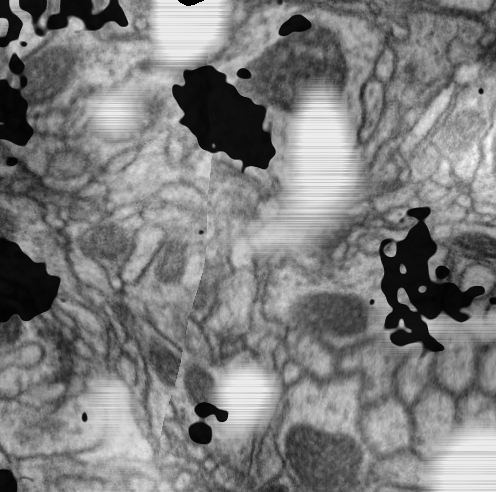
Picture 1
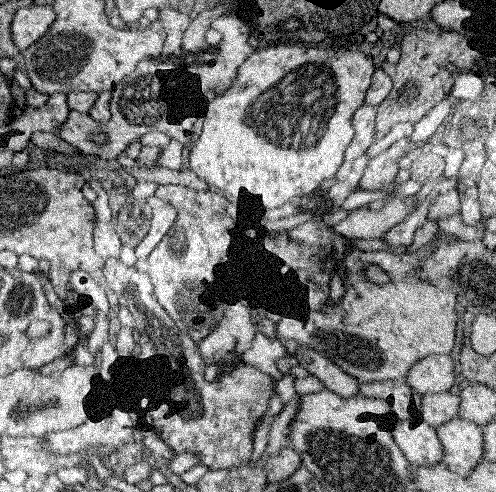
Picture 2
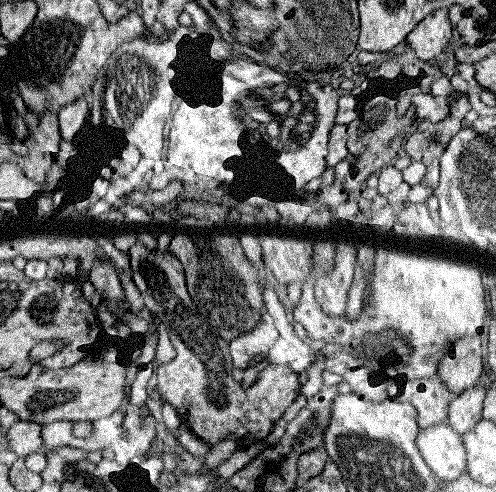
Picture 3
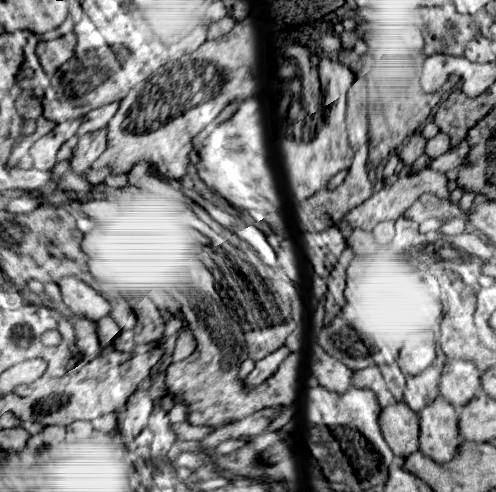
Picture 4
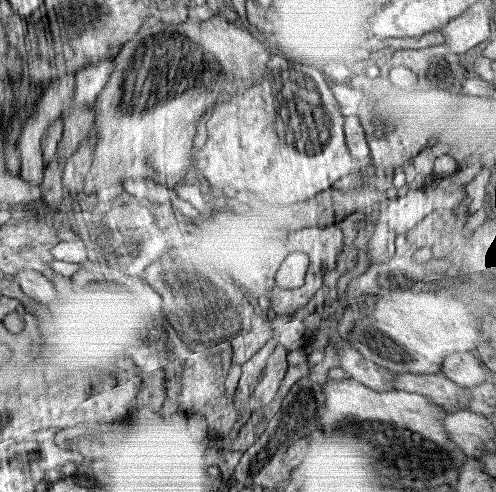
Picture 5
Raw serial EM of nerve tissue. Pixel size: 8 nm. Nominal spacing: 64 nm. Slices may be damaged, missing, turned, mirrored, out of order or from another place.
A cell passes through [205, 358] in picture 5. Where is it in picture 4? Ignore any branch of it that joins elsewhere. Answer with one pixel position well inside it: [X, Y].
[208, 372]

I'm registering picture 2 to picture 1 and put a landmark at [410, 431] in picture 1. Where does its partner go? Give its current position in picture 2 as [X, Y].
[434, 444]

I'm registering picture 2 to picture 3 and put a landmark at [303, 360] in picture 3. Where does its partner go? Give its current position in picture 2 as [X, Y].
[279, 355]

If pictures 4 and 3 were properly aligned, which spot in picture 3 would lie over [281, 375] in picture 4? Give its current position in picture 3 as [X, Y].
[269, 386]

